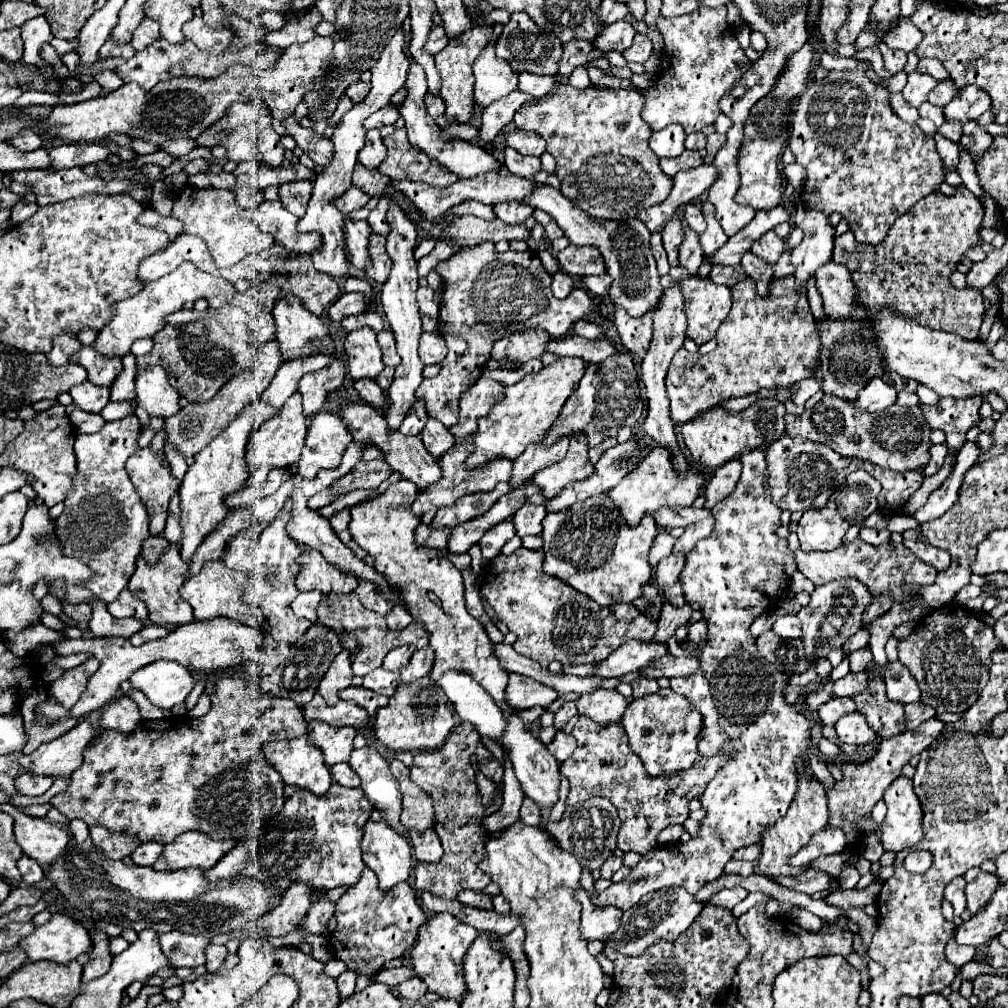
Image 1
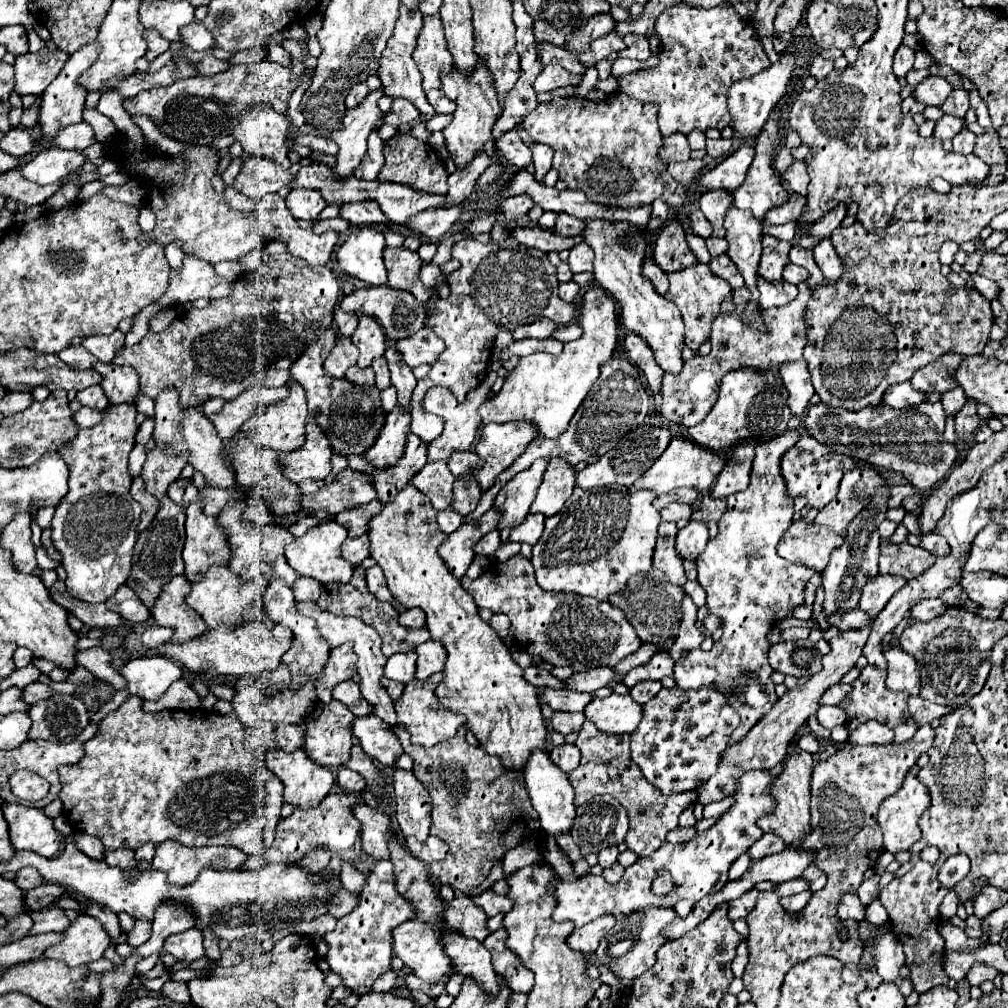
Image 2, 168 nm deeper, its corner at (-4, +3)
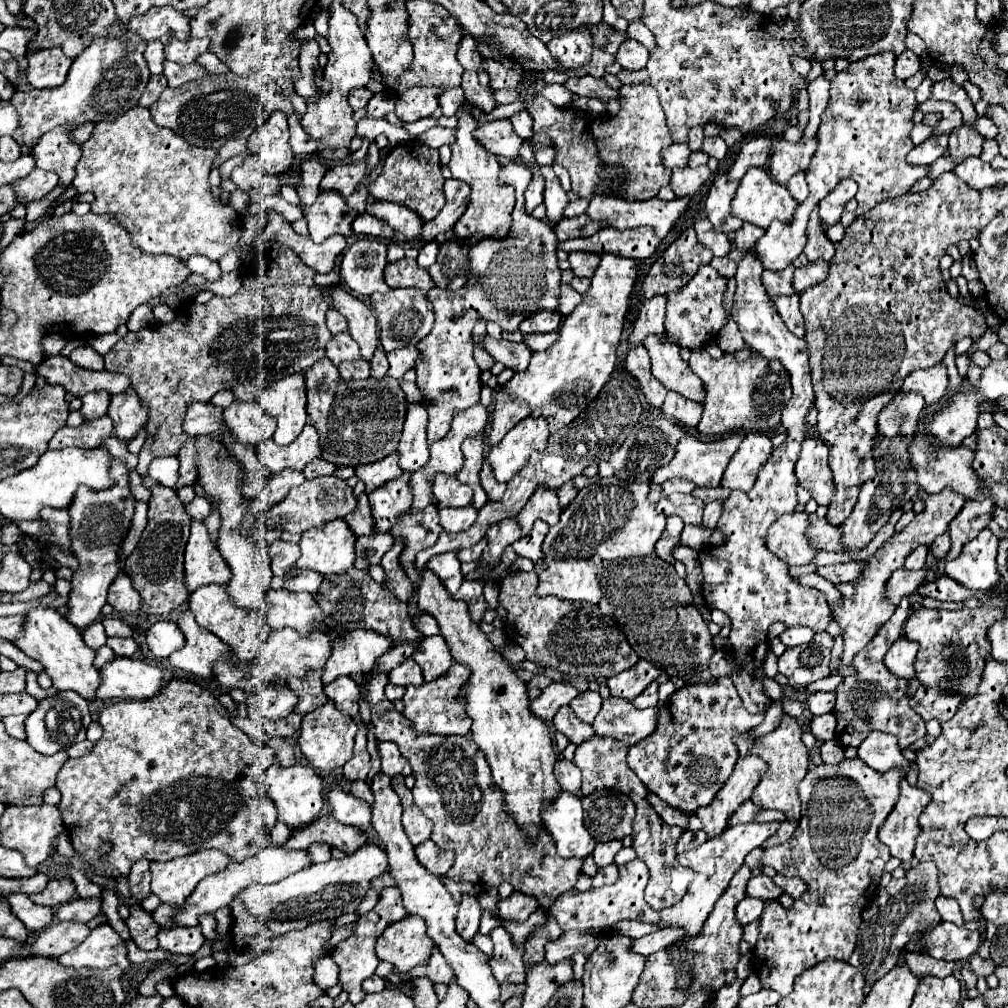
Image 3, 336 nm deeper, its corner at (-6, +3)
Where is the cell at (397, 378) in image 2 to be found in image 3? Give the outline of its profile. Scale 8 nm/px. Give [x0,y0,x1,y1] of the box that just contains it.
[398,405,428,473]

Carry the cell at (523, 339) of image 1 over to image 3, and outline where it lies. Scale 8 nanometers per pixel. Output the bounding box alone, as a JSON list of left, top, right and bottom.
[520,311,562,335]

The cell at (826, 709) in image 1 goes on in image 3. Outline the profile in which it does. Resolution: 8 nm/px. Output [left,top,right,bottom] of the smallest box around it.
[810,713,836,743]

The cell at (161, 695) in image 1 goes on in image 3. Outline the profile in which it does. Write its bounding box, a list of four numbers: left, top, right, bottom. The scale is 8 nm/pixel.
[96,657,162,699]

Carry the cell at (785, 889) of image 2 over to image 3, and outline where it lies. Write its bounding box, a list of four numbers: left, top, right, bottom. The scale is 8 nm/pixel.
[746,873,782,901]

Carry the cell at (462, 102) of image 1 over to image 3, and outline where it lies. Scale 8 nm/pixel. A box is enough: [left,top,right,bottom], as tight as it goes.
[448,111,514,239]

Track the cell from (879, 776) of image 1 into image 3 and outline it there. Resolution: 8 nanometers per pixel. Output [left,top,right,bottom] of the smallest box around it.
[754,757,902,995]

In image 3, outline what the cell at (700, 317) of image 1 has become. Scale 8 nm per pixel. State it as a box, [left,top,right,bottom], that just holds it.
[666,265,728,349]

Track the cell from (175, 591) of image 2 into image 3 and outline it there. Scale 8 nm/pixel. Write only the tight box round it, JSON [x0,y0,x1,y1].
[168,611,232,679]

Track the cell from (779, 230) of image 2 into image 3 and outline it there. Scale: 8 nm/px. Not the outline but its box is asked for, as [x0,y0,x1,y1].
[734,223,764,249]

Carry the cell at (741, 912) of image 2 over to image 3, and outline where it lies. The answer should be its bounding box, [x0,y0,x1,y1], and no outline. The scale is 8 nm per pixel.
[736,897,764,925]

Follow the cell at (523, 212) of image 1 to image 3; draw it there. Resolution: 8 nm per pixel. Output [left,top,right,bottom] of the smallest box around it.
[526,169,544,213]

